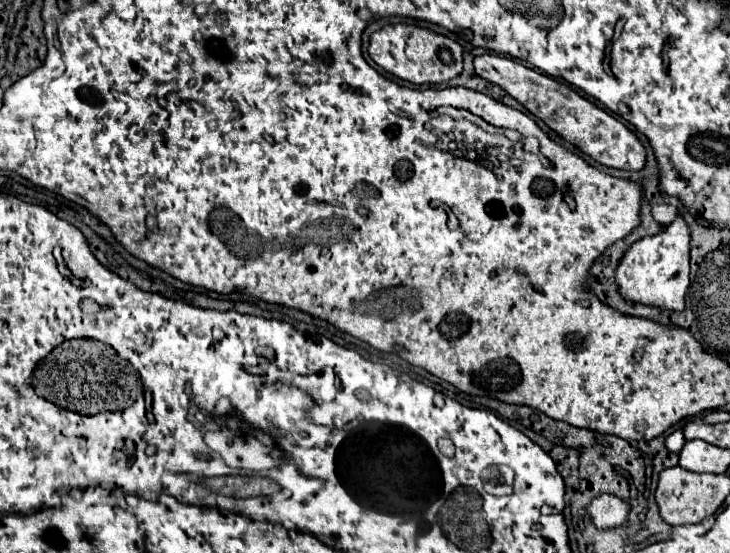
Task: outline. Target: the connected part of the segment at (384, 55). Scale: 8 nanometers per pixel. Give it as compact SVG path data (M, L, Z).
M406 23L386 25L384 29L380 29L372 35L368 55L384 71L388 71L404 81L410 81L414 85L446 83L462 73L462 47L456 41L452 41L450 37L438 35L438 33L418 27L418 25L406 25Z

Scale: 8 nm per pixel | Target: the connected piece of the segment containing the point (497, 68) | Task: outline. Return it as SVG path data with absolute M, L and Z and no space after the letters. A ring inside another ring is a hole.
M491 52L475 57L473 64L475 72L482 79L506 89L506 93L512 95L520 105L524 105L534 117L542 119L554 133L558 133L564 141L572 143L594 161L606 167L626 169L626 171L640 171L644 167L646 153L642 143L636 139L636 135L628 131L618 119L608 115L604 109L596 107L592 101L578 95L566 83L560 83L522 63L516 63L512 59Z

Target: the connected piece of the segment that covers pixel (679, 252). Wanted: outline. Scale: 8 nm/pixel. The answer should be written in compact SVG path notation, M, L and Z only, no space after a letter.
M676 217L664 231L636 241L620 259L614 279L618 293L630 303L642 303L666 311L682 311L686 303L690 273L690 229L682 217Z

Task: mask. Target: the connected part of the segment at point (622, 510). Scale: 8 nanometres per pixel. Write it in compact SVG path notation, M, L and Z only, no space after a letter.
M600 495L592 499L592 503L588 505L588 515L594 519L594 525L598 529L612 529L612 527L620 527L620 523L626 521L628 507L618 497Z

